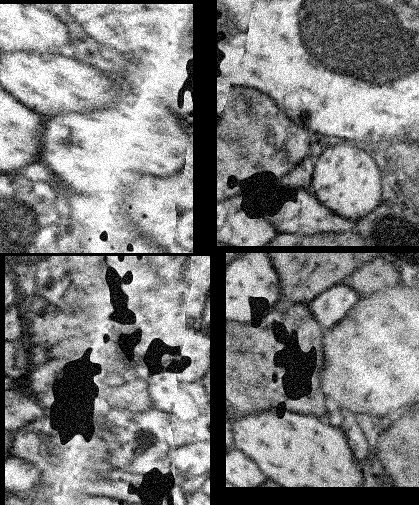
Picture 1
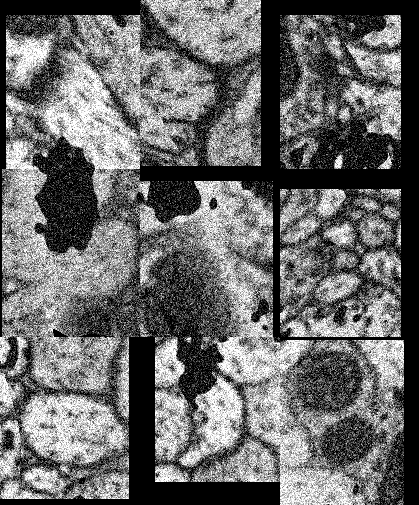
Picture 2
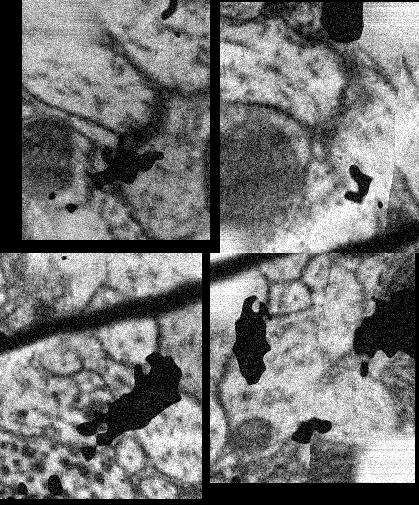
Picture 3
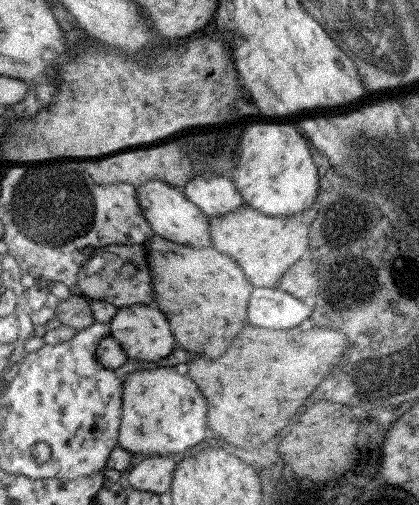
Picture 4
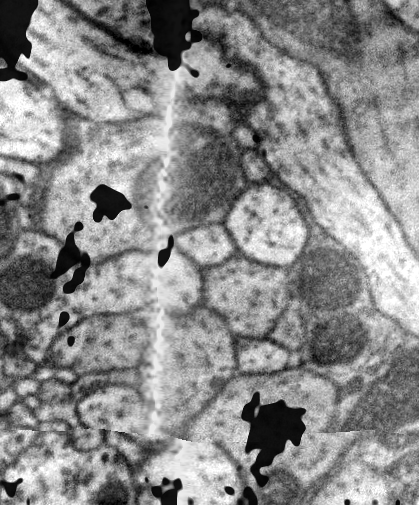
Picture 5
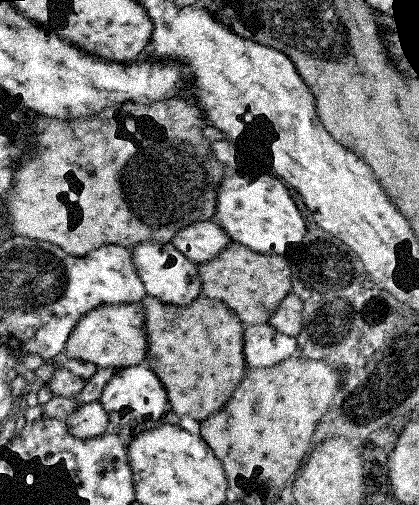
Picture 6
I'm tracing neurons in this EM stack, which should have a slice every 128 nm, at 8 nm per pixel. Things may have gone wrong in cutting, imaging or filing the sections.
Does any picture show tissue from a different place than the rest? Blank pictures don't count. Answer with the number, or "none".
none

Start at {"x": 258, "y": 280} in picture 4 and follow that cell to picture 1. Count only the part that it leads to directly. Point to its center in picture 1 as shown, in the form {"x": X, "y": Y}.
{"x": 313, "y": 259}

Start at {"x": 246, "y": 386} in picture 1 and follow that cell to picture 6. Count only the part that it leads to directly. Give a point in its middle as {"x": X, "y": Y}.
{"x": 198, "y": 353}

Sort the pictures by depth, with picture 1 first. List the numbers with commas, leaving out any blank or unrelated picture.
1, 2, 3, 5, 6, 4

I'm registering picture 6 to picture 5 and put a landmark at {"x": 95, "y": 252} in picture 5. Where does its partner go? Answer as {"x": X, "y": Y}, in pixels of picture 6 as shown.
{"x": 93, "y": 248}

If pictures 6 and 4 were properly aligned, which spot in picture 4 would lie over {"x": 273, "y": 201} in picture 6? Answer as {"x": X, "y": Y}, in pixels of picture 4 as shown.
{"x": 298, "y": 161}

